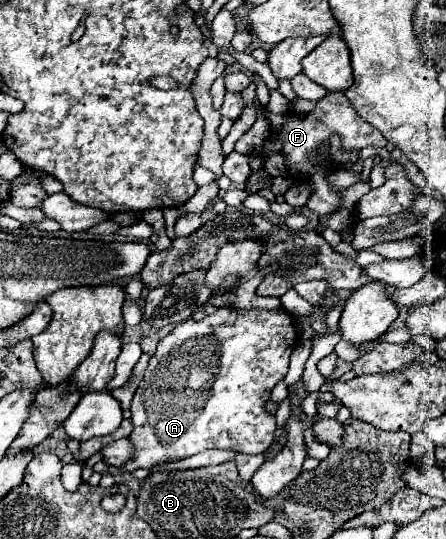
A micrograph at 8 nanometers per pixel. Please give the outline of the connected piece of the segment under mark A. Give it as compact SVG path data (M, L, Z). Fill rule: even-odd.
M220 307L214 315L208 315L204 321L184 321L180 325L176 325L176 329L166 335L160 343L156 353L150 357L150 363L146 367L144 379L140 381L140 387L136 389L136 395L132 399L132 423L134 423L134 431L130 435L134 447L136 447L136 455L122 464L125 473L133 473L134 469L142 467L142 469L150 469L150 465L156 463L164 463L168 459L184 459L190 455L196 455L200 451L206 449L232 449L232 451L240 451L240 453L264 453L272 439L274 439L274 429L276 429L276 419L272 415L268 415L264 411L264 403L270 399L270 391L274 389L274 385L284 379L284 375L288 373L288 361L290 355L294 351L296 345L296 331L294 331L294 323L290 319L290 315L280 309L280 311L264 311L264 309L250 309L250 311L240 311L236 313L232 307Z

